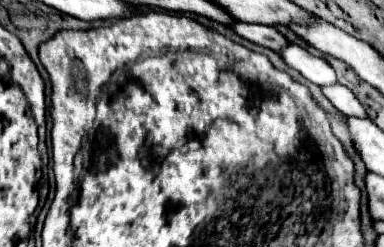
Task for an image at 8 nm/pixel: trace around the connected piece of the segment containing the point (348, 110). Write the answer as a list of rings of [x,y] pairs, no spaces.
[[[332,84],[332,86],[324,86],[322,94],[334,104],[334,108],[346,116],[360,116],[366,118],[366,112],[362,108],[362,104],[358,102],[358,98],[342,84]]]

